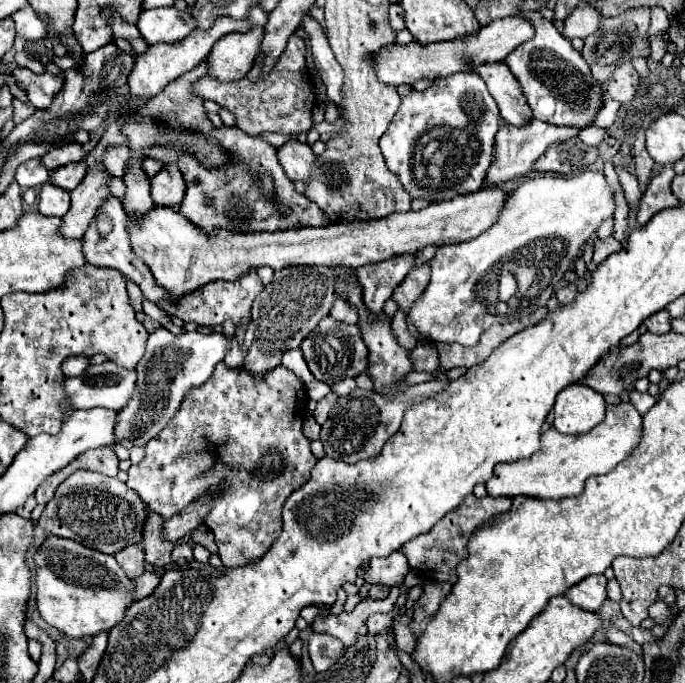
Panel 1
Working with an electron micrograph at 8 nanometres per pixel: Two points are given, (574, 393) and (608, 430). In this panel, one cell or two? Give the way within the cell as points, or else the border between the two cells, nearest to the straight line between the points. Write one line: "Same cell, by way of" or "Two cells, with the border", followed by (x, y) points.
Two cells, with the border (576, 436), (588, 433), (591, 429), (596, 428), (597, 425), (600, 425), (601, 421), (605, 420), (606, 408), (608, 406)

